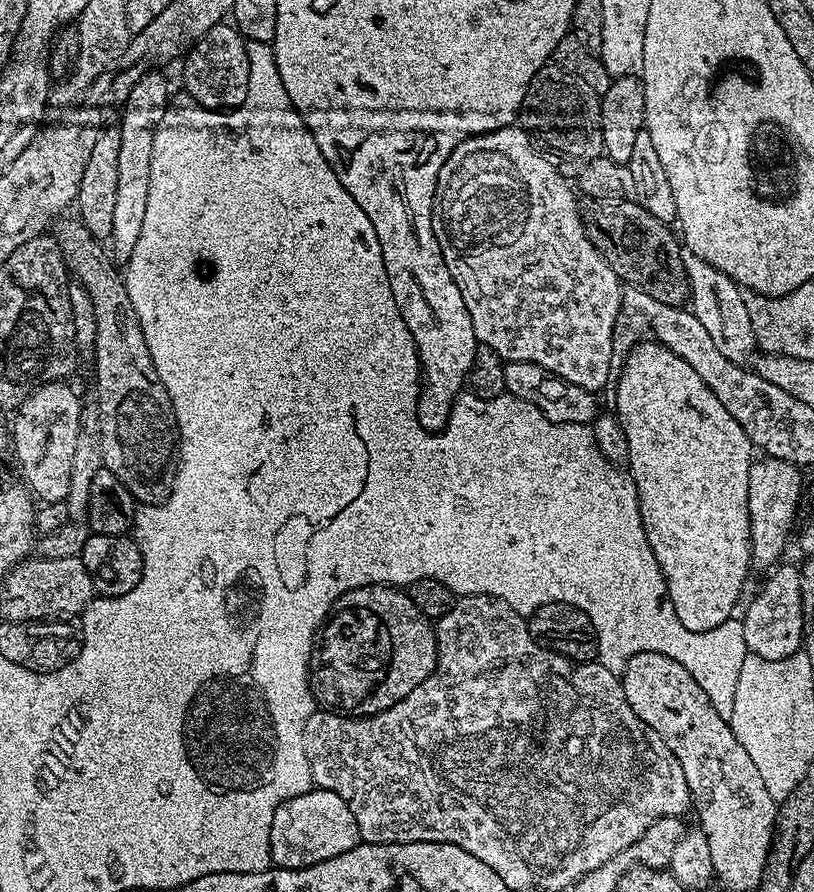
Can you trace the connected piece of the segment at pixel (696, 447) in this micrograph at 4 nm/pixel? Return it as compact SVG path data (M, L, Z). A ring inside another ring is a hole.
M648 338L645 344L636 344L624 360L620 381L616 384L614 415L626 434L630 473L646 530L646 542L658 558L658 566L678 614L678 622L691 632L714 630L733 615L744 579L752 564L750 546L750 518L748 517L748 479L754 459L754 445L746 430L734 422L734 414L718 402L718 398L698 378L690 362L682 362L678 354L666 350Z

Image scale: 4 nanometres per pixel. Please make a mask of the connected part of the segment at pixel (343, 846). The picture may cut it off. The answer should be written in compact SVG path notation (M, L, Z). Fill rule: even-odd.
M313 787L306 794L298 794L298 798L290 798L274 810L274 822L270 826L270 854L273 865L277 868L305 868L318 862L326 862L326 858L338 858L338 854L346 854L356 844L361 843L358 824L354 822L354 814L350 814L350 806L338 794L325 788Z

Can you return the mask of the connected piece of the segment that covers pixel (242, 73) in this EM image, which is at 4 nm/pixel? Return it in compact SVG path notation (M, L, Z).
M221 22L213 26L201 40L197 40L183 57L184 88L195 104L213 110L231 110L246 102L250 86L250 62L248 47L239 30L231 23Z

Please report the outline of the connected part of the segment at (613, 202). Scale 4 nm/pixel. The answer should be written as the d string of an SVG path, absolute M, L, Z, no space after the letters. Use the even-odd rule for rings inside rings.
M624 196L585 199L579 209L590 242L621 282L650 294L650 298L658 298L658 302L666 302L666 306L678 308L688 304L682 246L669 225L648 214L634 199Z

